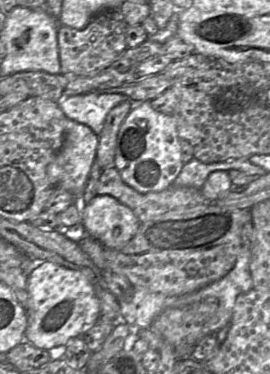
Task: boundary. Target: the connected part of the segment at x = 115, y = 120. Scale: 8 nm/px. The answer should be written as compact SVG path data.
M130 99L119 103L109 111L105 118L103 129L98 135L96 153L96 161L102 169L115 166L117 136L123 121L133 108L133 103Z

